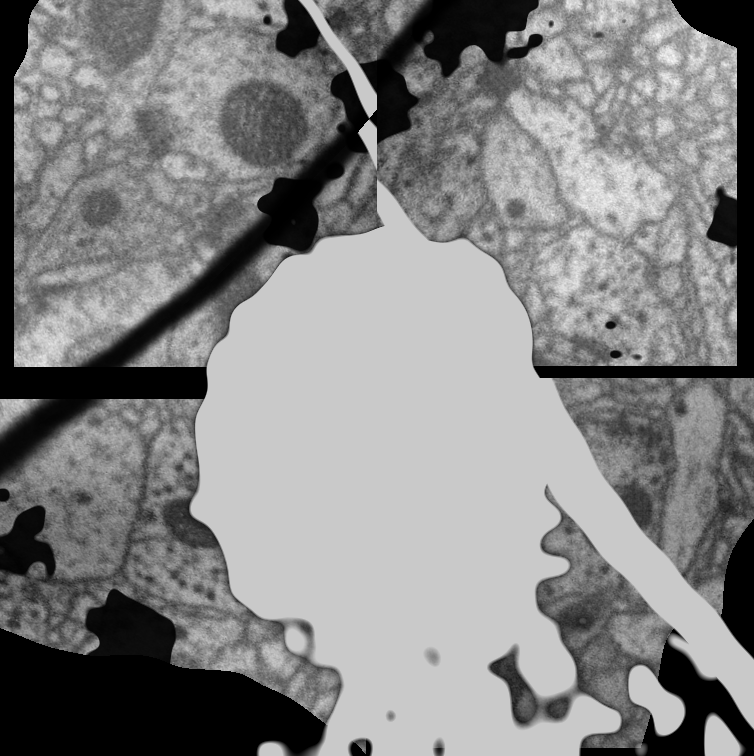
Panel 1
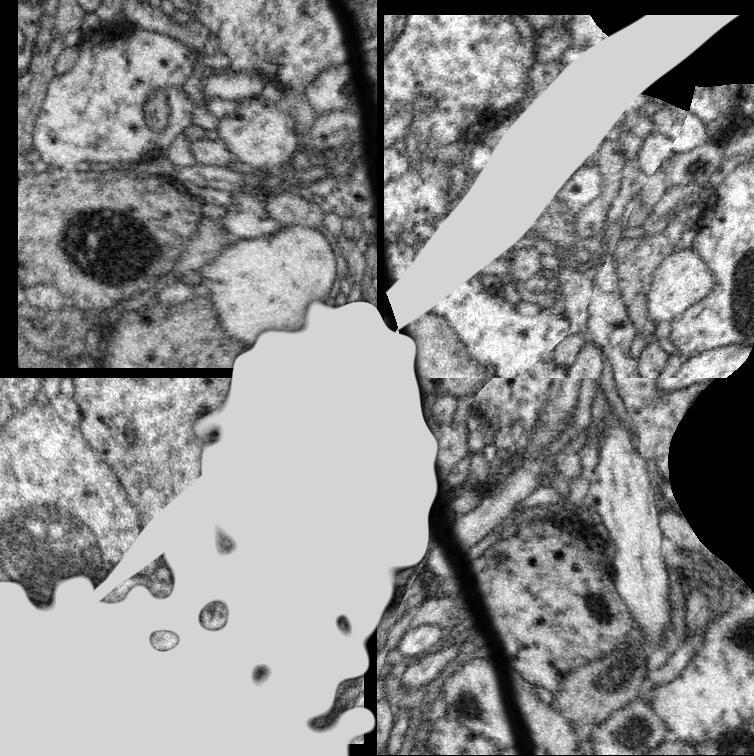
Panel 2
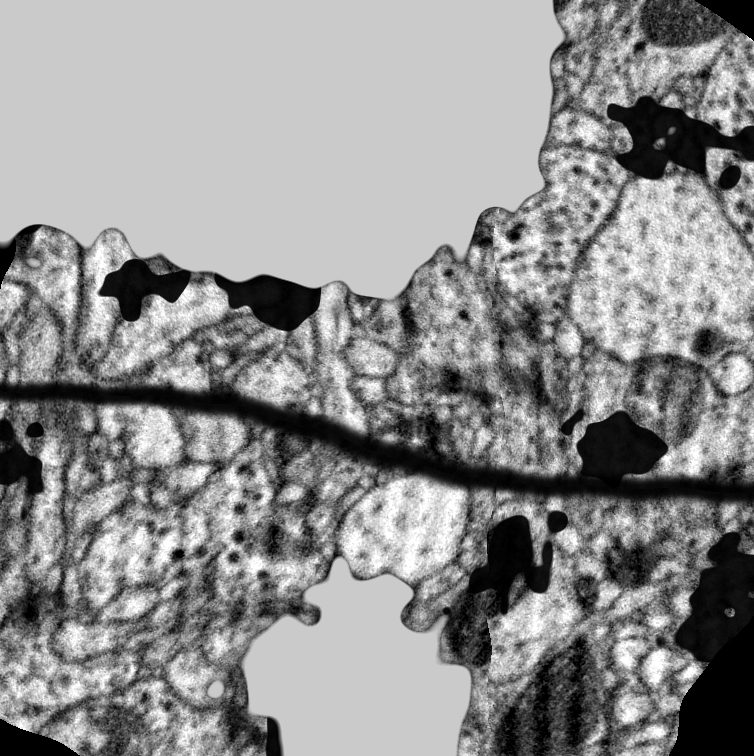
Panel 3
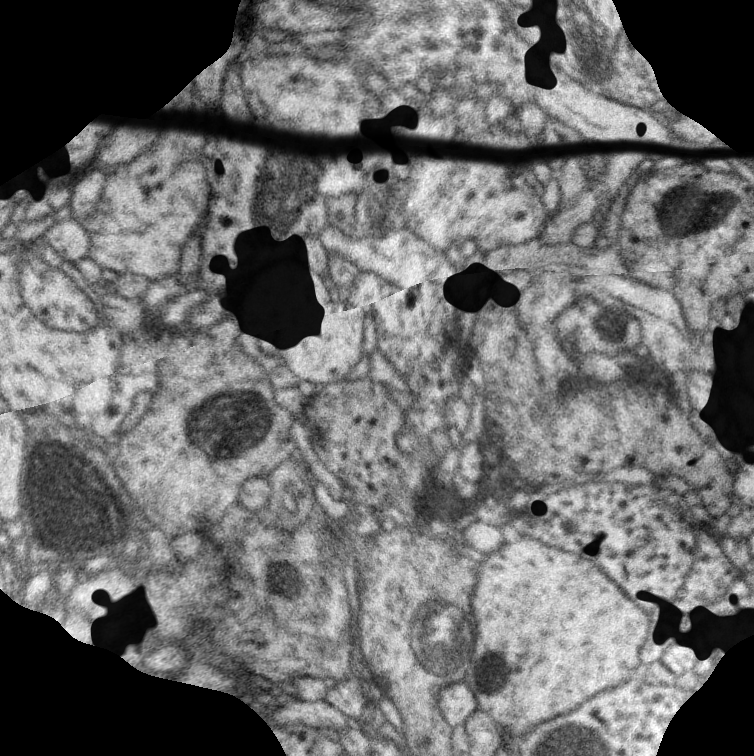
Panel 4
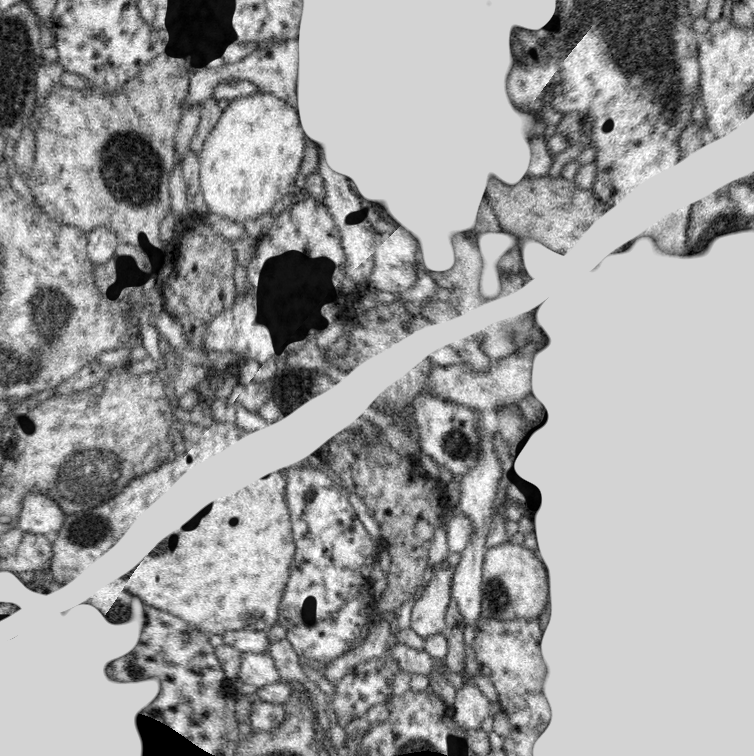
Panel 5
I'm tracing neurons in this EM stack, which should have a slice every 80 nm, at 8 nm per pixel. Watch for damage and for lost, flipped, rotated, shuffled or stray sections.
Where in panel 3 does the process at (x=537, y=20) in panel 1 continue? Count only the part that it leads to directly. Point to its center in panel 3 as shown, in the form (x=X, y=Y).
(x=131, y=603)

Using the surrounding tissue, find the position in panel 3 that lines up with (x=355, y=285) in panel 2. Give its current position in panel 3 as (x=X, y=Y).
(x=349, y=478)

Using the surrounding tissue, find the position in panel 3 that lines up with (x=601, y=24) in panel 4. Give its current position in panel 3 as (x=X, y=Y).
(x=4, y=302)

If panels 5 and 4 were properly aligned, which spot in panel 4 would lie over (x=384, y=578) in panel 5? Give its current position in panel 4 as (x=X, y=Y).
(x=693, y=499)

